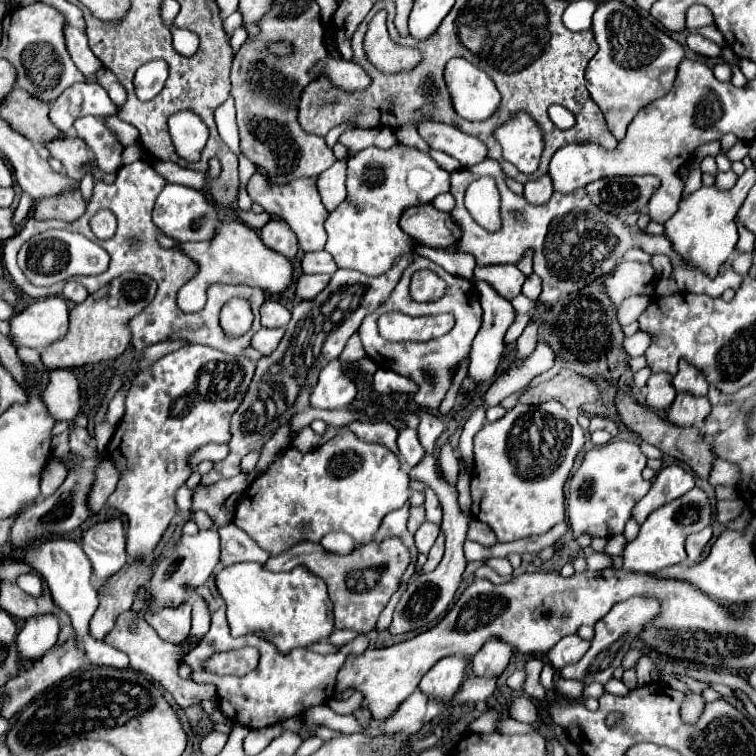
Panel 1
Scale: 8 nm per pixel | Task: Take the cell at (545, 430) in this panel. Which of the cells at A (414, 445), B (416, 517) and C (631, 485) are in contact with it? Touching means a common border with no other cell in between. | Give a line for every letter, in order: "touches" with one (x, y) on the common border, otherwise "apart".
A: apart
B: apart
C: touches (565, 508)

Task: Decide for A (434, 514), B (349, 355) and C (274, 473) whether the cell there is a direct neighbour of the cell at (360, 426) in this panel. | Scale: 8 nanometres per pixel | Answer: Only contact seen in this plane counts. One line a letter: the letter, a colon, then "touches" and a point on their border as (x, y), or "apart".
A: apart
B: apart
C: touches (371, 442)

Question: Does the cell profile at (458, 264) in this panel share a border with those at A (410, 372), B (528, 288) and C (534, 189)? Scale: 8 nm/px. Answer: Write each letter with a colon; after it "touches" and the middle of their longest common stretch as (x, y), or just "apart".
A: touches (443, 267)
B: apart
C: apart

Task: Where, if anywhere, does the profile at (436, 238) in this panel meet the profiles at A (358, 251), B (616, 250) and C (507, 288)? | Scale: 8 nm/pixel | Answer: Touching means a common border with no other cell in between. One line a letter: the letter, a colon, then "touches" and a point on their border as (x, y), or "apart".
A: touches (405, 230)
B: touches (461, 229)
C: apart

